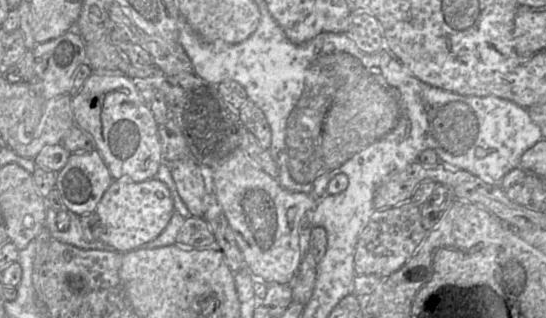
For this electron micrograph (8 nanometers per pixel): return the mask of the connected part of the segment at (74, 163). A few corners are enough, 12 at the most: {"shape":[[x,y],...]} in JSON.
{"shape":[[99,151],[57,173],[65,208],[95,212],[114,181]]}

